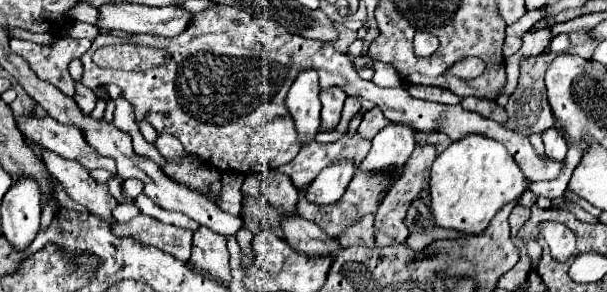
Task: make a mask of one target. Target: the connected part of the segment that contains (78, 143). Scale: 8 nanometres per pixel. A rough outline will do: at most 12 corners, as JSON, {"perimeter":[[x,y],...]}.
{"perimeter":[[21,117],[21,133],[41,147],[107,169],[115,161],[89,147],[77,127],[51,117]]}

